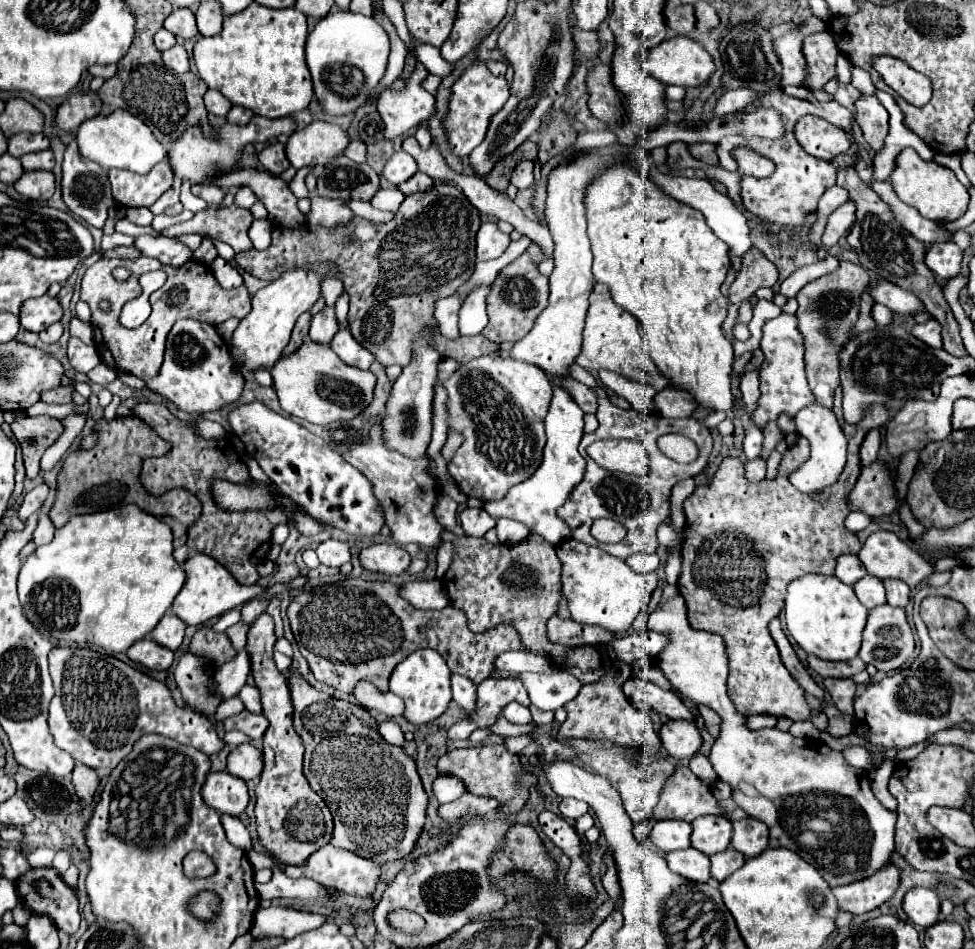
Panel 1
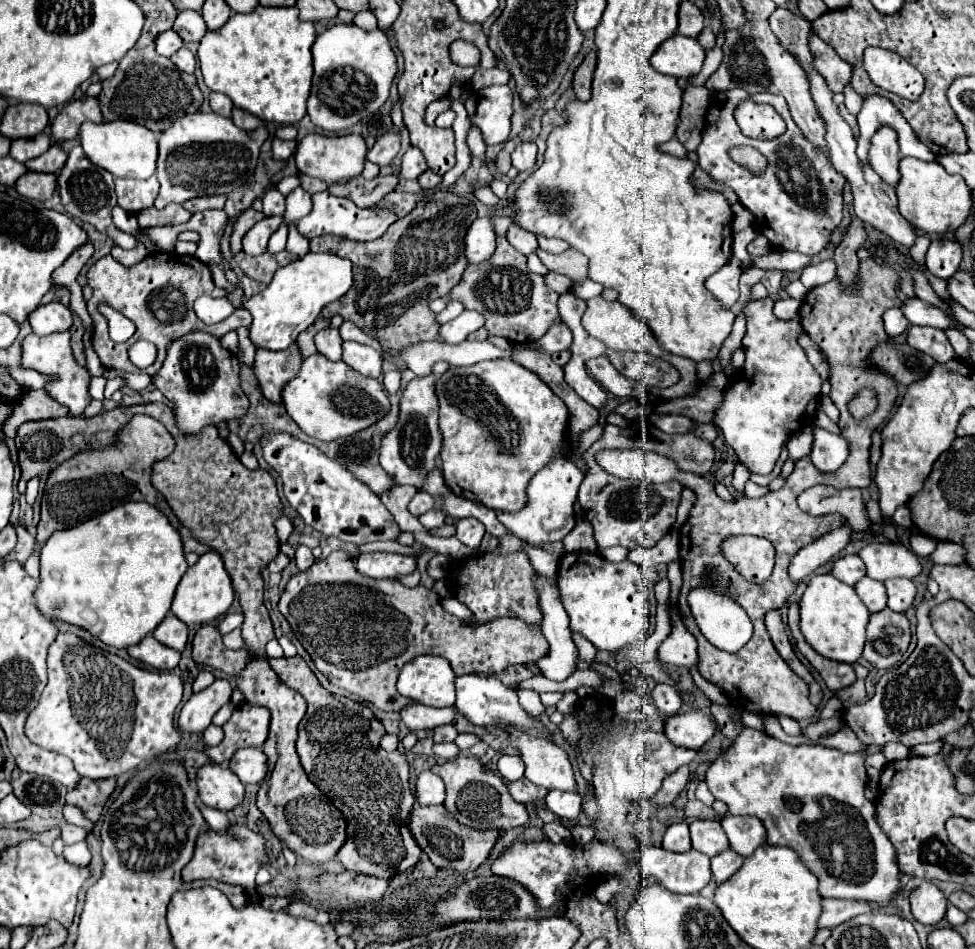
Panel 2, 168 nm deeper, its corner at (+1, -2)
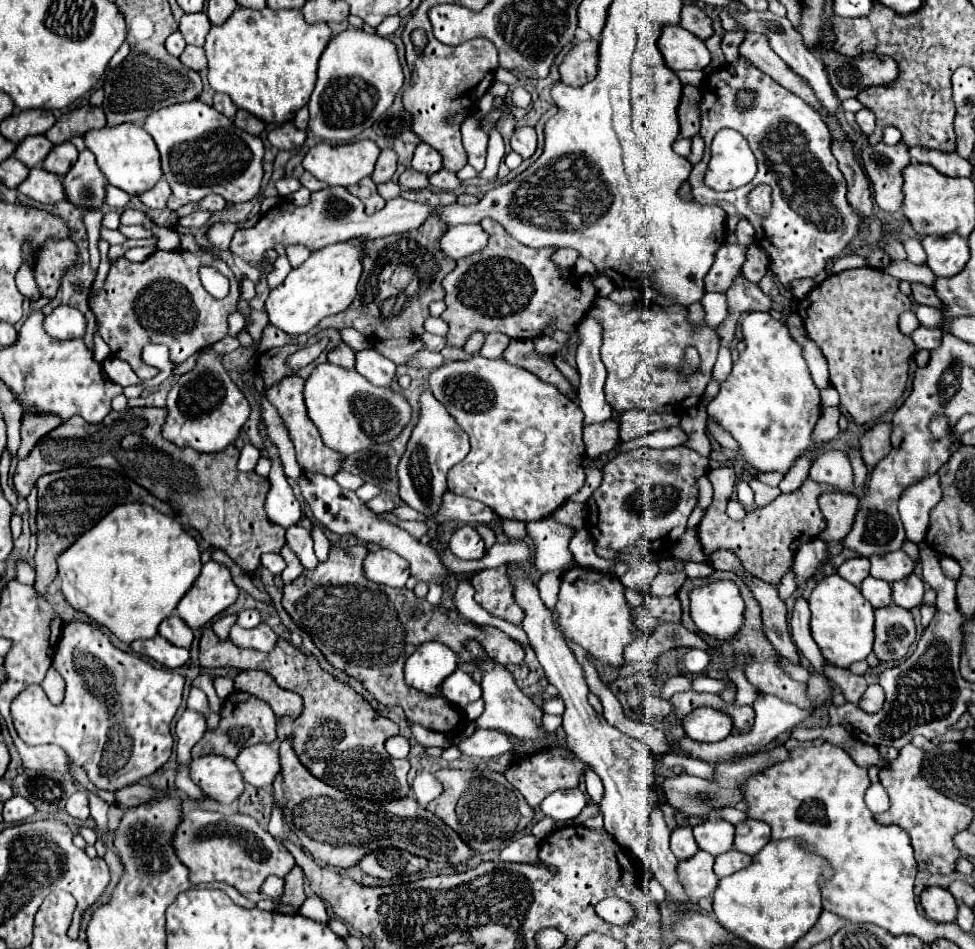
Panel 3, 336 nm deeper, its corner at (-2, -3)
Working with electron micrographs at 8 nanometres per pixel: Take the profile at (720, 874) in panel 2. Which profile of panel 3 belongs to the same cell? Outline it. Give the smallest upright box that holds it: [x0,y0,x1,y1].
[715,849,751,879]

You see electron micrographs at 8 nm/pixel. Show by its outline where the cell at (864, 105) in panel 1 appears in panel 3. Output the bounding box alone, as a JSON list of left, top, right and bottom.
[861,143,911,213]

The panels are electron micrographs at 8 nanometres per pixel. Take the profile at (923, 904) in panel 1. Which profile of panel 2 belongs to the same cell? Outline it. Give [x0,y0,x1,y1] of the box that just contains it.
[910,882,948,924]

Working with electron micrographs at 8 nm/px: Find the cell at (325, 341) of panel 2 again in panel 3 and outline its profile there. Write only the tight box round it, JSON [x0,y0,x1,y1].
[327,343,355,369]

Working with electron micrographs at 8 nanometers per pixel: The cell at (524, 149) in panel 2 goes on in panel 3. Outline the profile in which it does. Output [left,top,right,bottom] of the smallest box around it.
[509,127,537,159]

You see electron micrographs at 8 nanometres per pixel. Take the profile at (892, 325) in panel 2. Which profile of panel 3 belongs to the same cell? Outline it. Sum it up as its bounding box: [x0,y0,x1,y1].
[899,311,919,335]

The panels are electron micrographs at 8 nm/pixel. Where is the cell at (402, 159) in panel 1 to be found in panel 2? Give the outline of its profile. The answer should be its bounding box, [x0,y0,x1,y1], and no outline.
[400,146,426,180]

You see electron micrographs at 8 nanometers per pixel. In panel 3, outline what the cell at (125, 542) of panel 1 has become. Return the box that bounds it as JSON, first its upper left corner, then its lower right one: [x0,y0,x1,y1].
[59,503,201,641]

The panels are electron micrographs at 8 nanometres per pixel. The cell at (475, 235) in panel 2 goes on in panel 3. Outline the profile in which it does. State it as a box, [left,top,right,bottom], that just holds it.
[441,225,487,259]

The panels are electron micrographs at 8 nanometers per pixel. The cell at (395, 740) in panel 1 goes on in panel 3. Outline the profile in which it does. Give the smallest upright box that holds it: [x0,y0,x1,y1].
[385,735,409,759]

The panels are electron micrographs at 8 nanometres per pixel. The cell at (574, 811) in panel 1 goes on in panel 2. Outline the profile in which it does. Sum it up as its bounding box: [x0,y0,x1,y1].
[546,790,582,820]

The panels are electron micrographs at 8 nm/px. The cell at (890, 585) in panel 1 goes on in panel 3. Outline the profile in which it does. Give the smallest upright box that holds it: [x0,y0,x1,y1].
[891,573,925,609]

